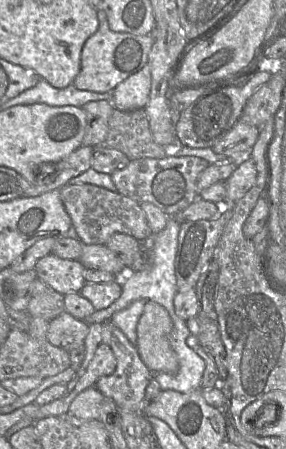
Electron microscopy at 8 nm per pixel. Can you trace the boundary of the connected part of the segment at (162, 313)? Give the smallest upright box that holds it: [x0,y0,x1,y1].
[137,301,178,373]

